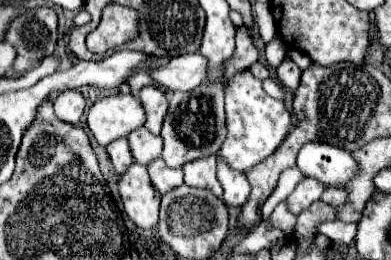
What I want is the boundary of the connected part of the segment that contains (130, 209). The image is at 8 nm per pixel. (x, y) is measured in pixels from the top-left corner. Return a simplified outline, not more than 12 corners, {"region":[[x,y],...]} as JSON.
{"region":[[134,163],[118,187],[126,215],[156,227],[160,193],[146,167]]}

